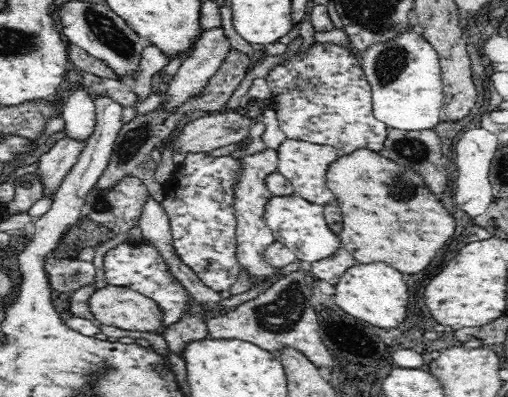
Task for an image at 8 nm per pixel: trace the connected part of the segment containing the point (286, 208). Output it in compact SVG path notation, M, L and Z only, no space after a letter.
M295 193L287 196L272 196L264 208L265 223L272 230L275 241L283 243L295 253L299 261L313 261L331 256L341 247L341 240L328 227L323 206L304 199Z

